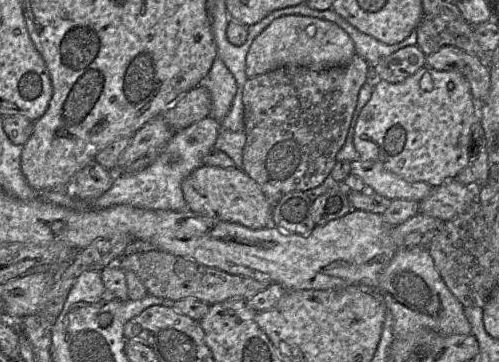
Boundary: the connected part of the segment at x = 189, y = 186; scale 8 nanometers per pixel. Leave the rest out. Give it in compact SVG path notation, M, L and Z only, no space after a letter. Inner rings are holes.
M201 165L182 182L187 209L221 221L238 223L250 229L263 229L271 225L272 205L259 185L241 168L221 168Z

